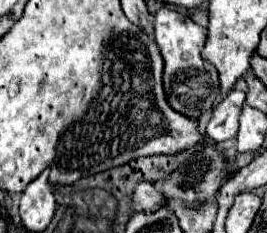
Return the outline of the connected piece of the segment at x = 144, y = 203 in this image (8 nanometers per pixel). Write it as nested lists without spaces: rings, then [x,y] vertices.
[[[144,181],[144,183],[140,183],[136,187],[136,191],[134,191],[134,207],[132,207],[134,211],[156,211],[162,205],[166,205],[164,197],[162,197],[162,193],[158,193],[152,187],[152,183]]]

